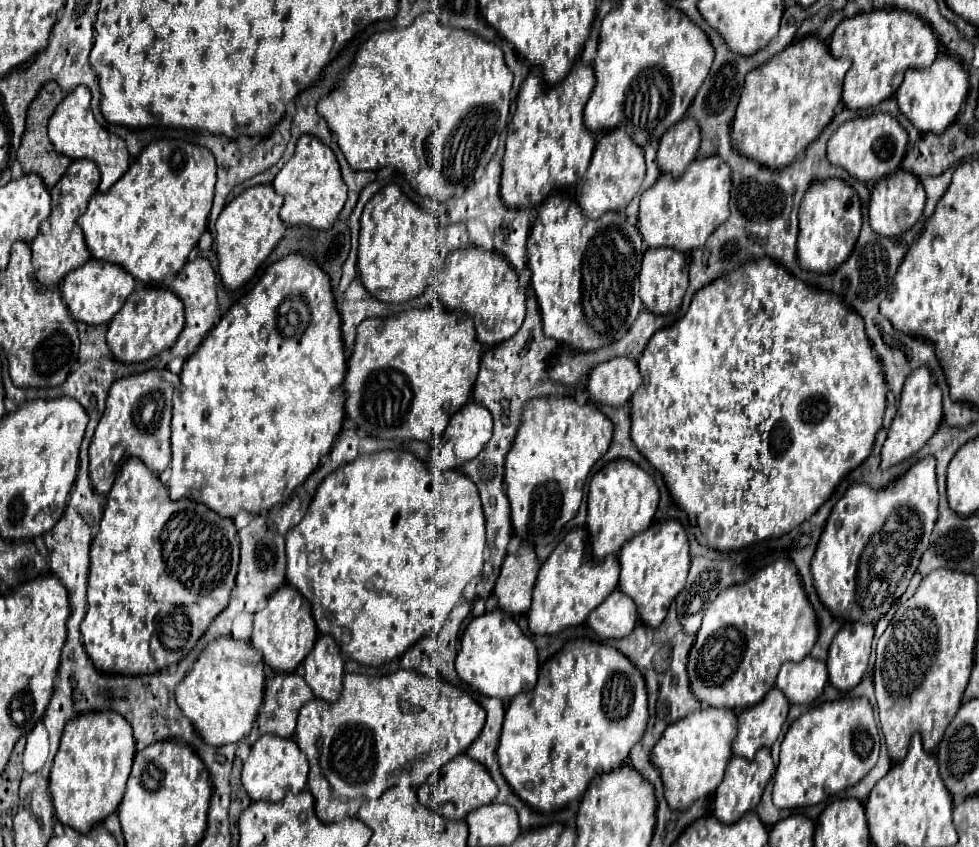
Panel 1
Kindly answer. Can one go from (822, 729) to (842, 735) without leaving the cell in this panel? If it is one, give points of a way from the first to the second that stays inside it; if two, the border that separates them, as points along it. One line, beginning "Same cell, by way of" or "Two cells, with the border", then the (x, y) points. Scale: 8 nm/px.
Same cell, by way of (832, 734)

